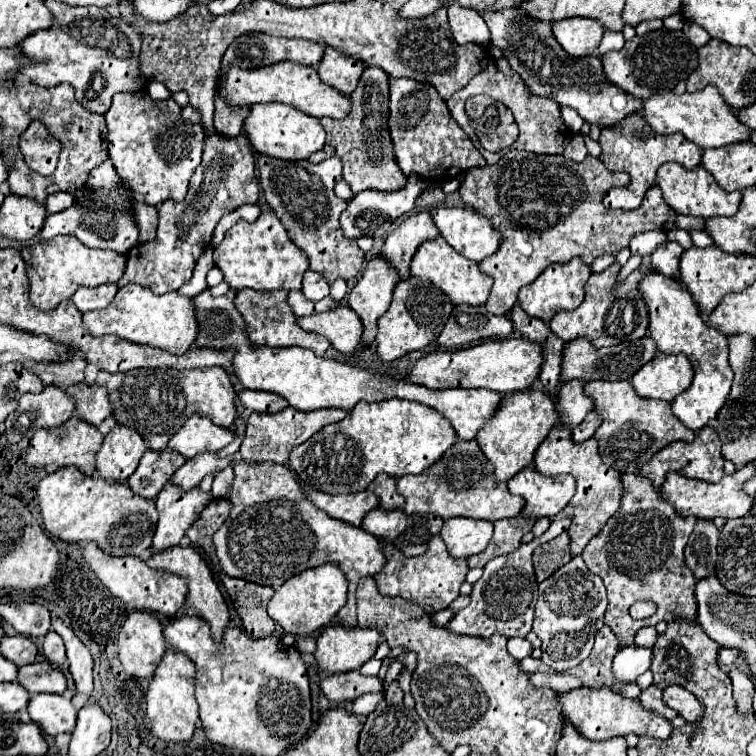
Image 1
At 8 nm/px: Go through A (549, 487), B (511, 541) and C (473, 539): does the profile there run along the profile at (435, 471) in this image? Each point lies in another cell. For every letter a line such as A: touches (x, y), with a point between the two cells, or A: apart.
A: touches (517, 495)
B: touches (506, 518)
C: touches (470, 517)

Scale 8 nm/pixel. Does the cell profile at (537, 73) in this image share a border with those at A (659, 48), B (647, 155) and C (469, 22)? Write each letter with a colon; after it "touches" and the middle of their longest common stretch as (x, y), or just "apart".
A: touches (617, 85)
B: touches (621, 120)
C: touches (488, 29)

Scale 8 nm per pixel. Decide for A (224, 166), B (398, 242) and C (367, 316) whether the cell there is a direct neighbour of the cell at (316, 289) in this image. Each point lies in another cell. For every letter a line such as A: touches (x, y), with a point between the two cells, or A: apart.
A: apart
B: apart
C: apart

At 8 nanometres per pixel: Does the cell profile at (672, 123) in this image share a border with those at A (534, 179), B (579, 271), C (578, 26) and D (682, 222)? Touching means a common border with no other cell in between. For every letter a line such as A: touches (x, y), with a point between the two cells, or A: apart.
A: apart
B: apart
C: apart
D: apart

